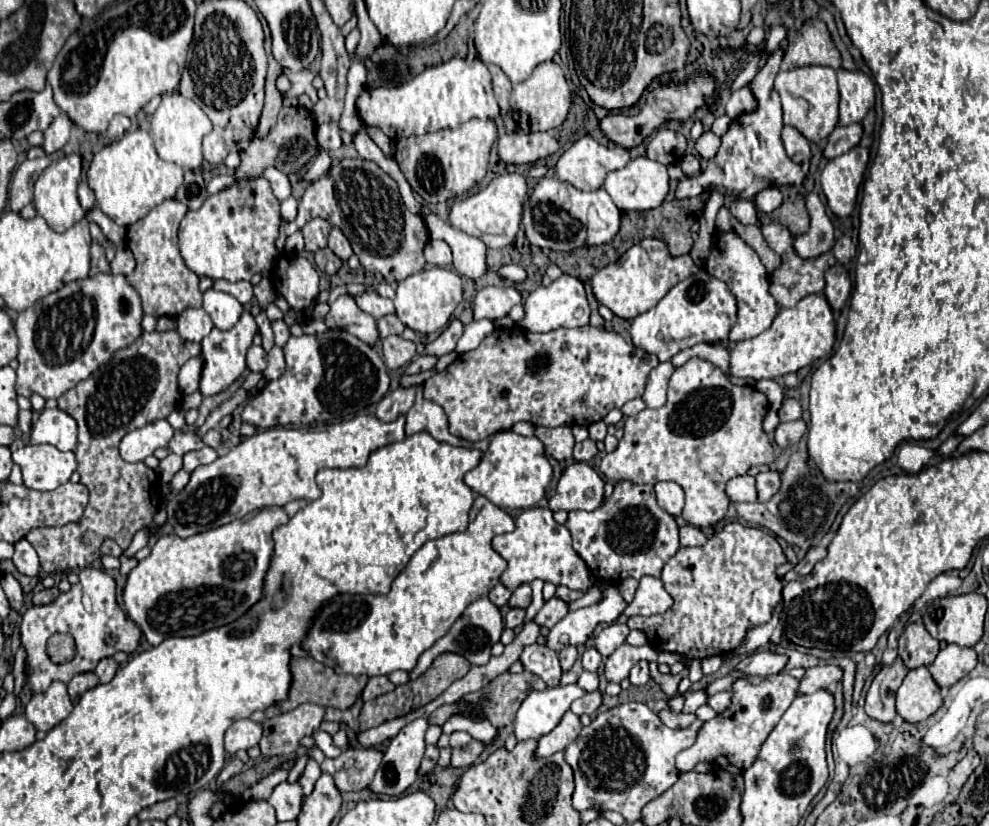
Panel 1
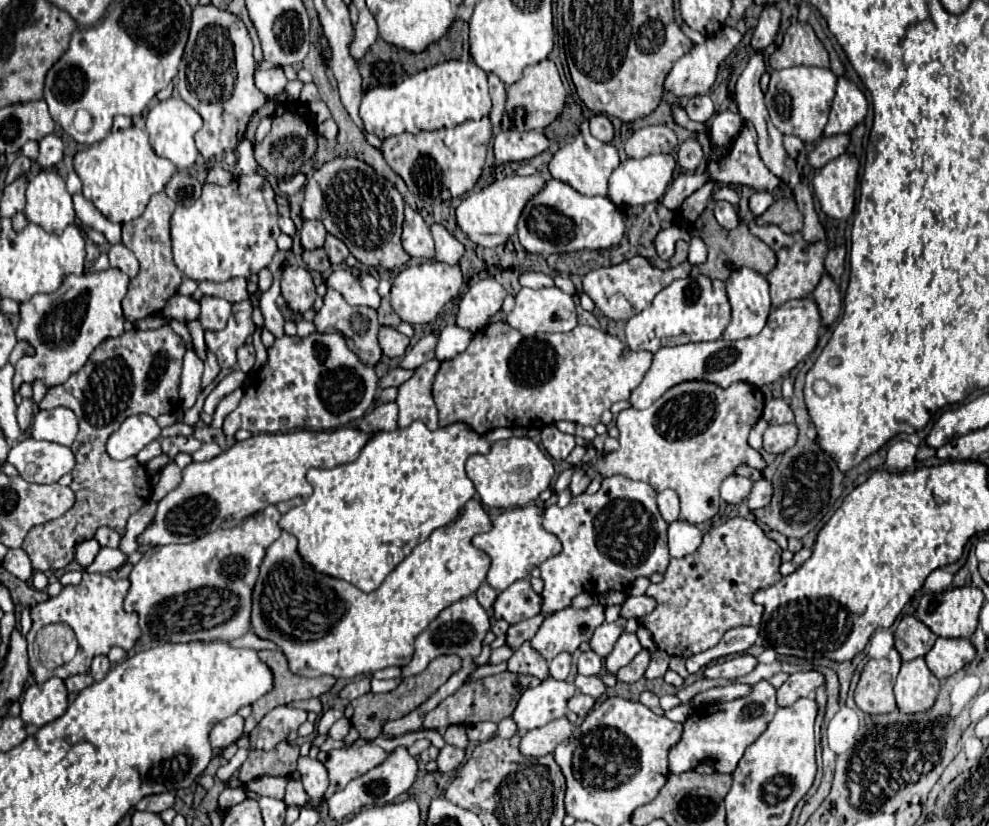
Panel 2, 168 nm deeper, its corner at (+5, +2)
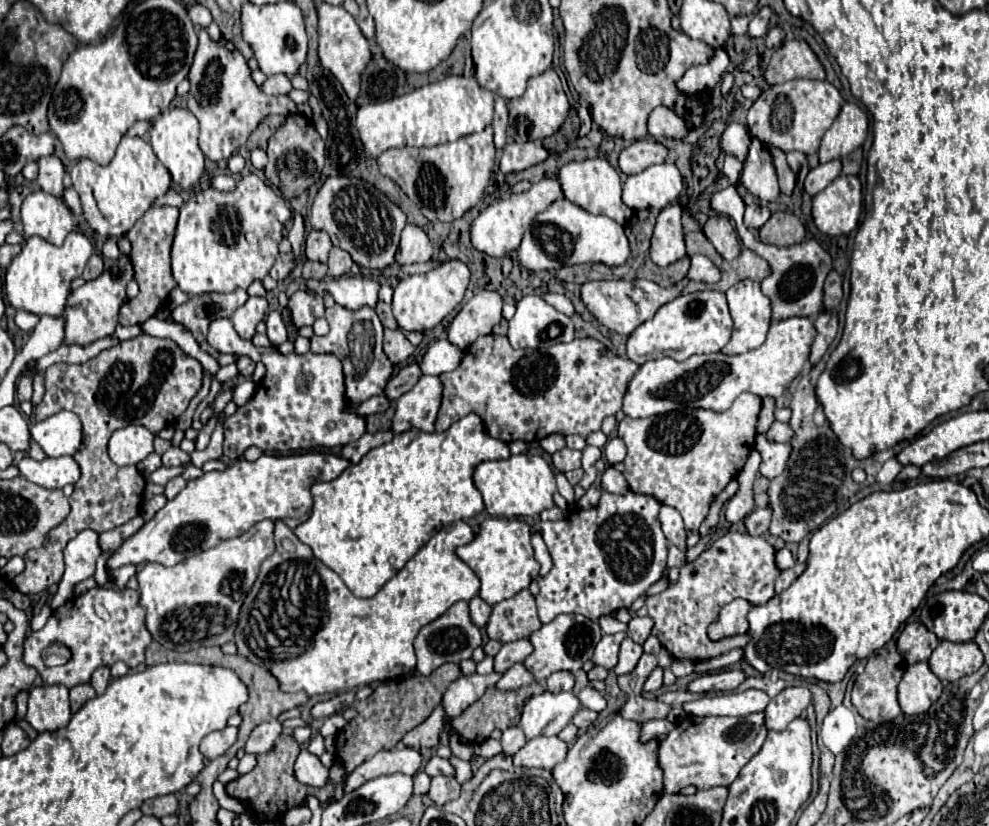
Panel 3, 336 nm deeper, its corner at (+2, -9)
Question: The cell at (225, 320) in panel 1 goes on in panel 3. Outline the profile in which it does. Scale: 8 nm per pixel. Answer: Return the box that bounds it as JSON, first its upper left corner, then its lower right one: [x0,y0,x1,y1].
[208,318,366,460]

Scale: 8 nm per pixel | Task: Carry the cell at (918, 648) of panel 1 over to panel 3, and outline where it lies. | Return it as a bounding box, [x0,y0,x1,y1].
[898,622,940,664]

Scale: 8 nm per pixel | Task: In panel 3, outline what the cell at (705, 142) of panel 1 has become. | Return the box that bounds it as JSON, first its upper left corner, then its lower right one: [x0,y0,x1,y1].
[648,106,688,140]

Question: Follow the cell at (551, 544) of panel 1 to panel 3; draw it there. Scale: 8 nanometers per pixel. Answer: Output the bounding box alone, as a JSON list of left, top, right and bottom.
[456,518,540,606]

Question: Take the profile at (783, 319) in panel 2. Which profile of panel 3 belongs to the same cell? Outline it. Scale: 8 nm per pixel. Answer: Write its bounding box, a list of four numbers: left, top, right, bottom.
[622,316,816,418]

